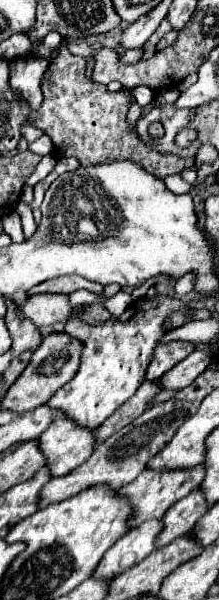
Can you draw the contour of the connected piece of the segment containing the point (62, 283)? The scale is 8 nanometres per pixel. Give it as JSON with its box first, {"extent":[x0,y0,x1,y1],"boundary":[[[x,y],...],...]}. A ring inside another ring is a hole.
{"extent":[27,278,105,298],"boundary":[[[57,278],[57,280],[49,280],[49,282],[41,282],[39,286],[33,286],[33,290],[29,290],[27,294],[45,294],[45,292],[63,292],[63,294],[71,294],[75,290],[89,290],[101,298],[105,298],[103,294],[103,286],[97,286],[95,282],[89,282],[85,278]]]}

